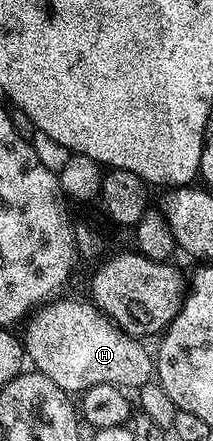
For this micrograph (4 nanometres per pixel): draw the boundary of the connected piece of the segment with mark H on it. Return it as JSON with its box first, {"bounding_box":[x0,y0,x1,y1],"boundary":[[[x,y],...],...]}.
{"bounding_box":[25,299,156,394],"boundary":[[[52,299],[26,321],[25,356],[34,371],[53,378],[68,394],[81,394],[93,386],[115,384],[137,390],[156,377],[154,355],[136,337],[118,330],[94,303]]]}

